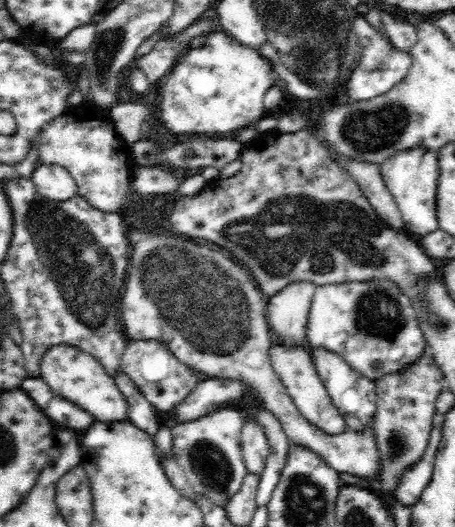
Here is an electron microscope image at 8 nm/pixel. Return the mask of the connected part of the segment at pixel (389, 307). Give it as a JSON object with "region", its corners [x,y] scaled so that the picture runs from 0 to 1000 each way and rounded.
{"region":[[[822,526],[802,533],[697,541],[675,594],[675,657],[708,658],[743,670],[778,702],[818,723],[890,700],[934,668],[938,657],[901,560],[884,554],[879,543],[857,529]]]}

